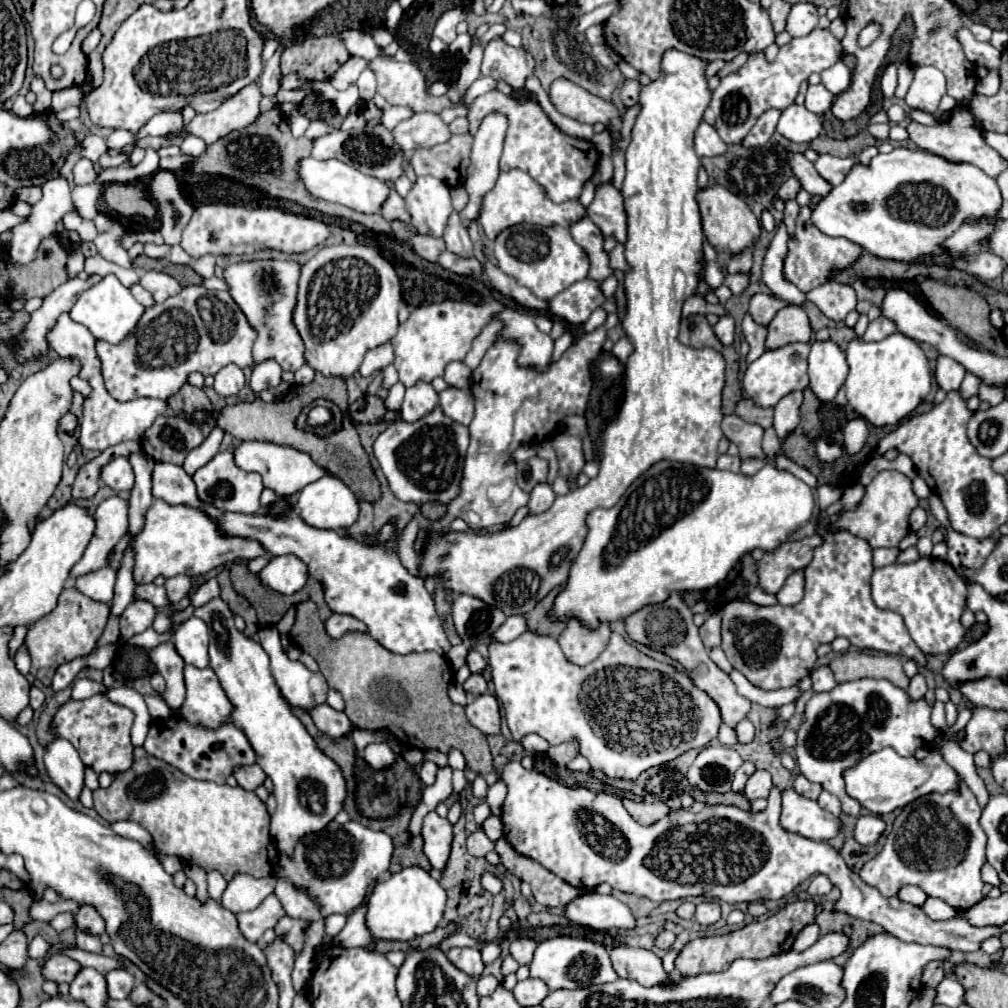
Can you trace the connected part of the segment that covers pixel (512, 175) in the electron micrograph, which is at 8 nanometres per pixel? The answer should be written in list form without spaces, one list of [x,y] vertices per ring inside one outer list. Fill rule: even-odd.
[[[512,169],[512,171],[500,173],[494,189],[486,193],[478,223],[482,225],[486,237],[494,241],[500,235],[500,231],[518,223],[532,223],[532,225],[542,225],[542,227],[552,227],[552,225],[570,227],[572,223],[578,223],[584,217],[588,217],[588,211],[586,207],[580,205],[580,201],[572,199],[564,203],[554,203],[552,199],[548,199],[544,187],[540,187],[528,173],[520,169]]]

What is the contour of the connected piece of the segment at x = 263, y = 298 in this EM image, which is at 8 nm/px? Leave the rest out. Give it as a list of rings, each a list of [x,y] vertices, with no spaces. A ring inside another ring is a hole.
[[[254,261],[254,263],[236,263],[224,271],[224,281],[230,285],[230,295],[240,305],[248,323],[258,331],[258,339],[254,343],[254,363],[264,359],[276,359],[284,371],[300,369],[304,361],[304,343],[292,323],[292,311],[296,305],[296,289],[298,289],[300,265],[294,261]],[[264,285],[274,291],[266,291]]]

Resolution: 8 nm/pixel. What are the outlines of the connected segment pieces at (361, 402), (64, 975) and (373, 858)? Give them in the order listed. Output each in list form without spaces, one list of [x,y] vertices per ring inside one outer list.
[[[366,393],[366,397],[360,397],[356,403],[348,407],[348,415],[352,421],[358,423],[376,423],[386,413],[384,399]]]
[[[50,955],[42,963],[40,969],[42,969],[42,977],[46,981],[54,981],[54,983],[66,981],[66,983],[70,983],[74,979],[74,975],[78,973],[80,965],[74,959],[66,957],[66,955]]]
[[[332,821],[322,831],[302,837],[292,859],[280,855],[278,877],[286,877],[294,885],[304,885],[308,895],[322,905],[322,917],[330,913],[348,915],[364,901],[368,885],[388,871],[392,851],[392,839],[386,833],[372,831],[358,821],[348,821],[344,825]]]

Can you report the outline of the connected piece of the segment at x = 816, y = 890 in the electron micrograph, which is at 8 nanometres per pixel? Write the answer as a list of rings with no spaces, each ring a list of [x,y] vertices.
[[[816,875],[816,877],[812,879],[810,887],[808,887],[808,893],[810,893],[810,895],[816,895],[816,897],[820,897],[820,895],[826,895],[830,889],[832,889],[832,883],[830,883],[830,879],[828,879],[826,875]]]

